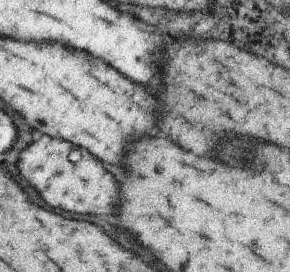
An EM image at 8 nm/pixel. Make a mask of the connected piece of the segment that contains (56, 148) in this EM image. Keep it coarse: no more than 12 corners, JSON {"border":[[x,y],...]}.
{"border":[[43,134],[17,170],[51,208],[111,214],[113,176]]}

